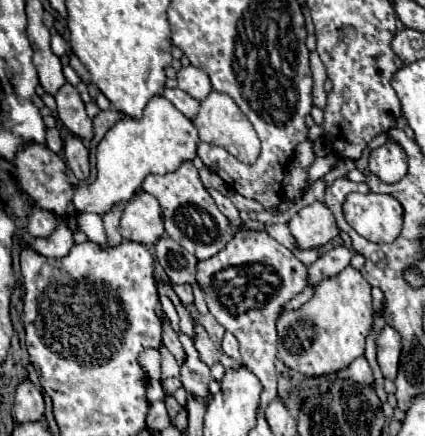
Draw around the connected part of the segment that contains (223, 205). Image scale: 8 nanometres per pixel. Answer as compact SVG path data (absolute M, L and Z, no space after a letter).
M207 188L207 192L211 194L211 198L215 200L215 204L217 204L217 208L231 220L231 224L241 224L241 218L239 218L239 210L233 206L233 202L227 198L227 196L223 196L221 192L217 192L215 188Z

